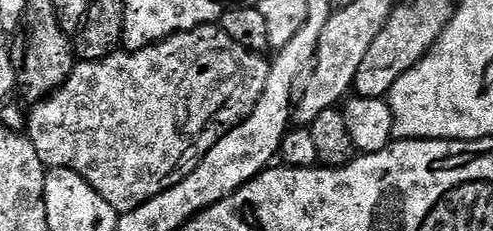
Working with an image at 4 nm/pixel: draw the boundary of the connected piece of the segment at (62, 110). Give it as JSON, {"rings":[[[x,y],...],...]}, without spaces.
{"rings":[[[208,25],[170,35],[167,39],[162,39],[160,43],[154,43],[136,51],[118,49],[103,60],[93,60],[87,63],[79,61],[76,62],[69,77],[55,94],[30,108],[31,116],[27,119],[25,134],[31,140],[33,149],[37,149],[37,157],[41,157],[44,167],[73,169],[73,173],[85,177],[85,181],[89,181],[89,185],[93,185],[93,189],[97,189],[97,193],[101,193],[101,197],[105,197],[105,201],[109,201],[109,205],[113,205],[115,211],[120,213],[132,211],[137,209],[137,205],[145,205],[145,201],[173,189],[177,181],[185,181],[185,177],[189,177],[189,173],[193,173],[193,169],[197,169],[197,165],[207,156],[209,149],[213,149],[213,145],[217,145],[217,141],[225,137],[225,133],[229,133],[241,121],[245,121],[249,113],[253,113],[265,89],[265,81],[269,77],[271,68],[270,62],[263,58],[260,52],[250,51],[237,45],[237,41],[233,41],[233,37],[229,37],[229,33],[225,33],[219,26]]]}

